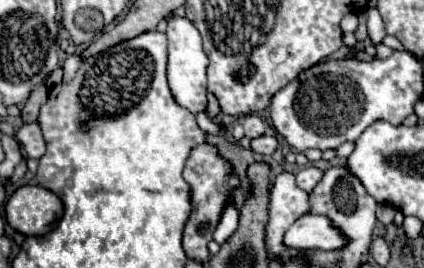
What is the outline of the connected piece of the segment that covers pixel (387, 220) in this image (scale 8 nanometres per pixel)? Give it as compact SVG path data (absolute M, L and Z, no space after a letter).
M379 204L376 210L376 217L384 225L389 225L392 223L396 212L397 209L391 205Z

